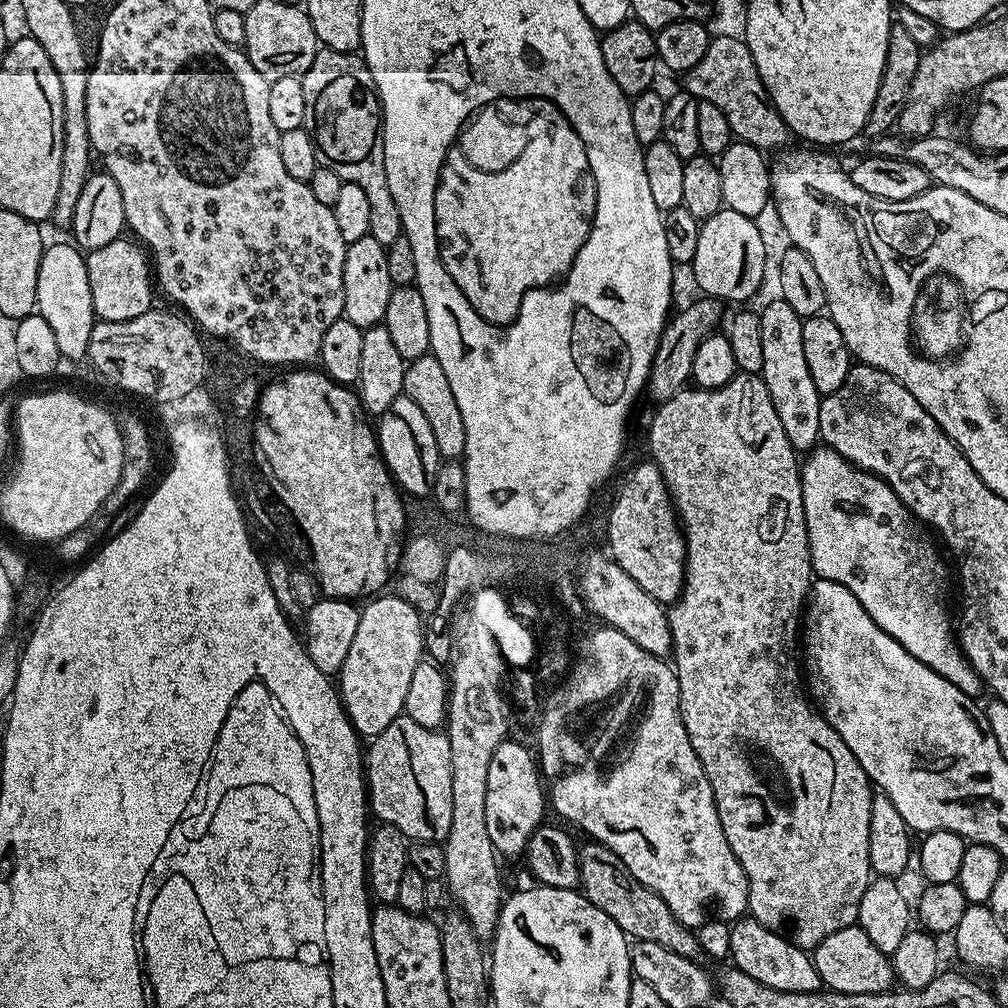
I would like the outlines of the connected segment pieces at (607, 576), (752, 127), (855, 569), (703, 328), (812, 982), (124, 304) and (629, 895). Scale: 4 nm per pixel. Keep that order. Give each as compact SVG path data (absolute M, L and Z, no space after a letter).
M600 550L590 551L583 557L583 563L578 569L578 587L579 593L583 596L585 609L589 613L600 619L607 627L618 630L622 634L626 634L626 638L630 638L630 642L638 642L638 646L642 646L642 650L646 650L650 654L661 658L667 657L672 650L672 635L668 629L668 613L665 605L656 601L654 597L642 590L638 586L638 582L634 582L630 575L622 570L622 566L612 559L611 555L600 553Z
M712 36L702 62L683 73L682 80L683 91L695 96L697 101L714 102L714 106L726 114L726 122L737 141L752 144L761 150L780 150L789 143L790 133L786 122L772 105L745 40Z
M817 446L803 457L800 465L802 506L806 514L812 571L821 580L833 580L850 590L874 618L874 622L894 638L918 662L936 672L946 682L954 682L962 694L979 697L982 681L960 648L954 620L948 617L948 572L928 540L919 540L921 529L908 507L894 494L882 477L850 463L833 448Z
M715 298L699 299L694 301L689 308L682 309L677 316L675 313L664 325L646 385L647 395L652 395L656 402L669 400L674 393L679 392L689 383L694 354L698 346L706 337L717 331L716 323L720 320L721 301Z
M741 918L732 924L730 934L731 963L742 974L750 974L762 986L770 986L774 990L787 992L818 992L822 985L815 962L805 949L792 944L784 936L774 930L762 926L762 922L751 918Z
M121 238L110 242L110 246L87 253L90 298L97 321L126 322L130 318L138 318L138 314L146 314L153 307L154 280L150 275L149 257L139 243L129 240Z
M581 843L578 848L579 891L583 896L591 904L598 906L602 914L610 914L610 918L618 922L625 936L633 941L658 942L658 946L666 946L666 950L674 950L674 954L682 954L682 958L699 961L702 953L695 931L678 922L678 918L670 914L666 902L662 902L662 898L654 894L650 886L638 882L638 878L630 874L630 870L624 865L622 858L618 858L618 854L610 851L605 844L587 843Z

